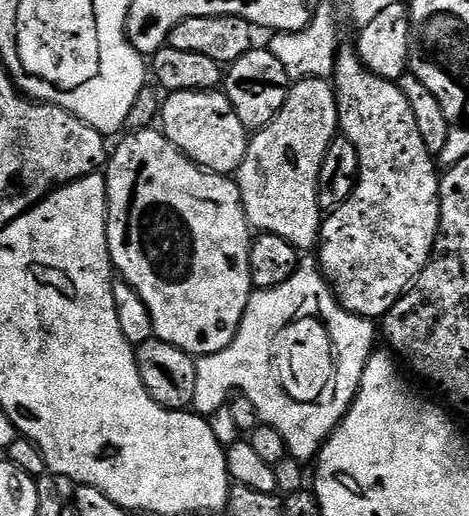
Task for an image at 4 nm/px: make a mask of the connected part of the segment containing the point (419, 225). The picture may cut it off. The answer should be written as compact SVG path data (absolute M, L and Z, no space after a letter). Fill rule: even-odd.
M355 49L339 51L334 89L336 111L340 113L339 129L358 152L360 175L352 195L323 219L318 266L345 310L359 318L380 320L390 308L394 308L396 301L415 282L432 256L440 231L441 175L438 170L436 174L437 163L426 144L422 144L418 120L414 120L414 112L399 85L366 69Z

